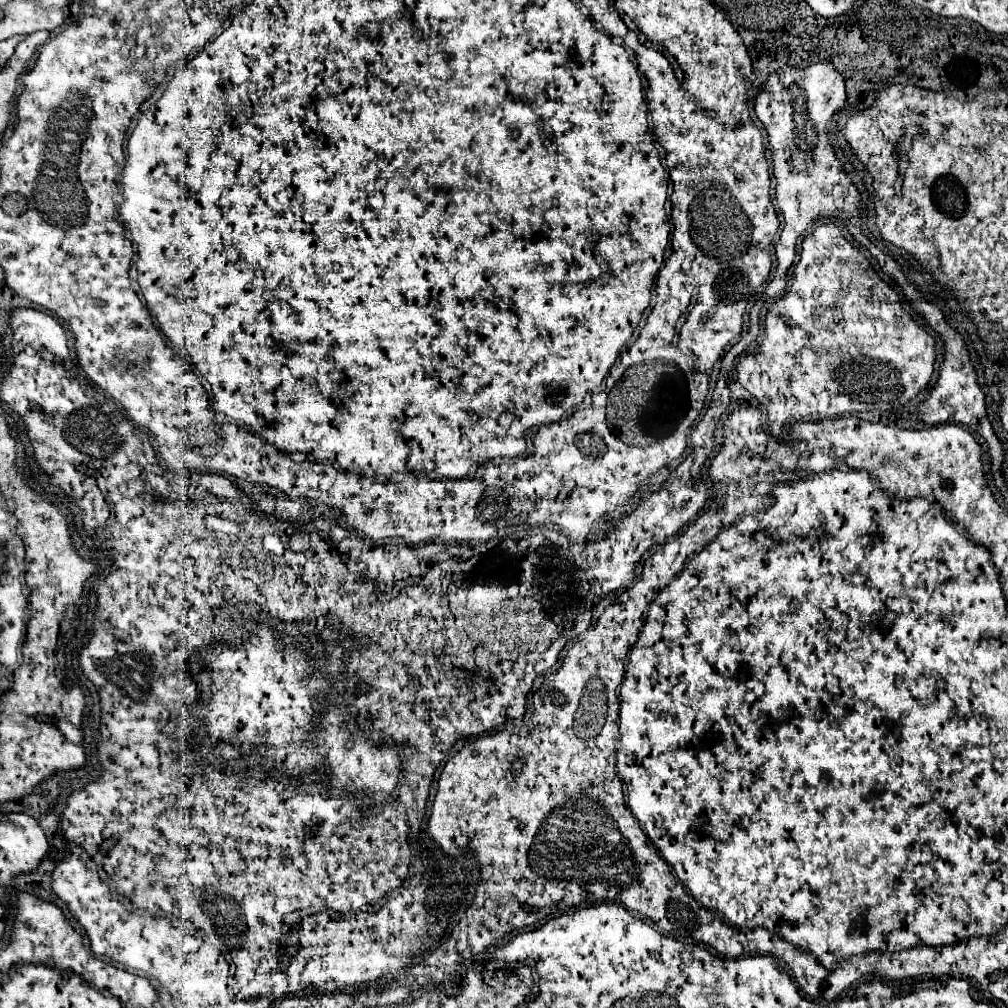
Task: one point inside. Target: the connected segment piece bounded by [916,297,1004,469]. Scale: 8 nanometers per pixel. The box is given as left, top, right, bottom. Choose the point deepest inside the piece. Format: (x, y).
(956, 398)

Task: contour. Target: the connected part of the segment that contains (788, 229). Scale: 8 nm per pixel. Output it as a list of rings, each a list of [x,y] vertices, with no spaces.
[[[814,63],[810,67],[782,67],[764,81],[754,99],[754,111],[768,133],[768,149],[772,151],[772,169],[776,177],[776,199],[784,215],[784,229],[774,243],[776,249],[776,273],[767,284],[767,298],[780,297],[786,285],[788,269],[796,255],[796,239],[808,231],[818,219],[840,219],[848,233],[864,245],[880,267],[886,263],[886,253],[874,245],[860,229],[858,201],[860,193],[842,171],[842,163],[836,159],[834,149],[826,137],[826,125],[832,115],[846,105],[846,89],[842,75],[832,63]]]

